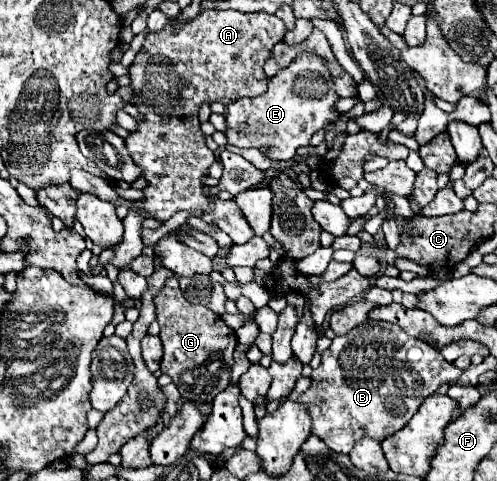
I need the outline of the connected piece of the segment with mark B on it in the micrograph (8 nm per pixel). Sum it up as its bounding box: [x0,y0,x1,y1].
[297,320,463,454]

